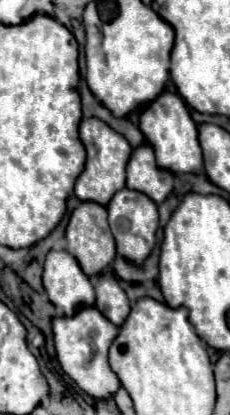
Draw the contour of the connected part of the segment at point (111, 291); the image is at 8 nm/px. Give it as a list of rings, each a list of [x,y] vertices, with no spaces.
[[[111,274],[99,276],[95,292],[97,292],[95,308],[99,308],[99,312],[103,312],[103,316],[107,316],[107,320],[111,320],[115,326],[121,326],[129,316],[131,304],[127,294],[119,286],[119,280]]]

